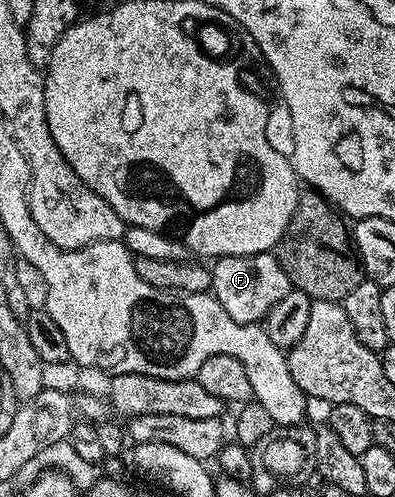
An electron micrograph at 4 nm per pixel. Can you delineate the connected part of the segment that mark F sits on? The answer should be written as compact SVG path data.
M258 252L256 256L221 256L210 265L210 295L223 307L225 314L238 324L257 324L266 320L269 310L291 292L291 279L281 270L278 255Z

